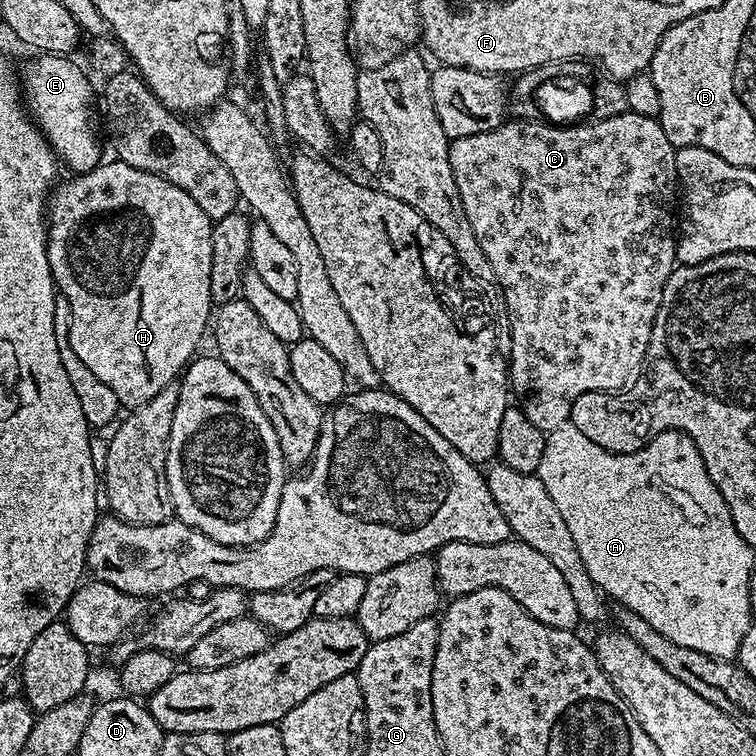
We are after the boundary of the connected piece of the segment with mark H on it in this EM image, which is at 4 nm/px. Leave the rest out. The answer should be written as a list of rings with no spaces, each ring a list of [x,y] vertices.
[[[112,158],[112,159],[109,159],[109,160],[110,160],[110,162],[109,162],[109,164],[108,164],[108,161],[107,161],[107,162],[101,162],[101,164],[100,164],[100,165],[99,165],[99,166],[97,166],[97,168],[92,168],[92,169],[91,169],[91,170],[89,170],[89,172],[82,172],[82,173],[79,173],[79,174],[76,174],[76,175],[73,175],[73,176],[72,176],[72,177],[71,177],[71,178],[72,178],[72,179],[73,179],[73,180],[68,180],[68,181],[66,181],[66,182],[65,182],[65,184],[63,184],[63,182],[60,182],[60,183],[57,183],[57,184],[56,184],[56,185],[55,185],[55,187],[53,187],[53,189],[52,189],[52,191],[51,191],[51,193],[50,193],[50,195],[49,195],[49,196],[48,196],[48,197],[47,197],[47,200],[46,200],[46,243],[47,243],[47,245],[48,245],[48,261],[49,261],[49,262],[50,262],[50,270],[51,270],[51,271],[52,271],[52,281],[53,281],[53,282],[55,282],[55,284],[56,284],[56,286],[57,286],[57,289],[58,289],[58,292],[59,292],[59,295],[62,295],[62,296],[64,296],[64,297],[65,297],[65,298],[66,298],[66,302],[70,302],[70,314],[71,314],[71,315],[72,315],[72,316],[71,316],[71,317],[70,317],[70,319],[69,319],[69,320],[68,320],[68,325],[69,325],[69,326],[70,326],[70,346],[74,346],[74,354],[78,354],[78,358],[82,358],[82,363],[84,363],[84,365],[85,365],[85,366],[87,366],[87,367],[88,367],[88,368],[89,368],[89,370],[90,370],[90,371],[92,371],[92,372],[93,372],[93,374],[94,374],[94,378],[98,378],[98,379],[99,379],[99,380],[101,380],[101,381],[102,381],[102,382],[106,382],[106,386],[110,386],[110,390],[114,390],[114,394],[118,394],[118,402],[119,402],[119,403],[120,403],[120,405],[122,405],[122,406],[123,406],[123,407],[124,407],[124,408],[125,408],[125,409],[128,409],[128,410],[131,410],[131,409],[133,409],[133,408],[141,408],[141,407],[142,407],[142,406],[143,406],[143,405],[144,405],[144,404],[145,404],[145,403],[146,403],[146,402],[150,402],[150,398],[154,398],[154,397],[155,397],[155,396],[157,396],[157,394],[158,394],[158,393],[160,393],[160,392],[161,392],[161,391],[162,391],[162,389],[164,389],[164,388],[167,388],[167,387],[169,387],[169,385],[171,385],[171,384],[172,384],[172,383],[173,383],[173,381],[175,381],[175,380],[176,380],[176,379],[177,379],[177,377],[179,377],[179,376],[180,376],[180,375],[181,375],[181,373],[183,373],[183,371],[184,371],[184,369],[185,369],[185,368],[187,368],[187,367],[188,367],[188,365],[189,365],[189,363],[190,363],[190,361],[191,361],[191,360],[192,360],[192,359],[193,359],[193,357],[195,357],[195,356],[196,356],[196,355],[197,355],[197,352],[198,352],[198,349],[196,349],[196,347],[198,347],[198,346],[199,346],[199,344],[200,344],[200,339],[202,339],[202,338],[203,338],[203,336],[204,336],[204,327],[206,327],[206,326],[207,326],[207,324],[208,324],[208,327],[209,327],[209,324],[210,324],[210,317],[211,317],[211,316],[212,316],[212,315],[213,315],[213,312],[214,312],[214,305],[213,305],[213,302],[212,302],[212,299],[211,299],[211,298],[210,298],[210,262],[211,262],[211,261],[212,261],[212,225],[213,225],[213,223],[214,223],[214,221],[212,221],[212,220],[211,220],[211,219],[210,219],[210,218],[209,218],[209,216],[207,216],[207,215],[206,215],[206,214],[202,214],[202,209],[200,209],[200,208],[199,208],[199,207],[198,207],[198,202],[194,202],[194,198],[190,198],[190,194],[186,194],[186,190],[178,190],[178,186],[174,186],[174,182],[166,182],[166,178],[162,178],[162,177],[161,177],[161,176],[159,176],[159,175],[158,175],[158,174],[150,174],[150,173],[149,173],[149,172],[143,172],[143,171],[142,171],[142,170],[138,170],[138,169],[137,169],[137,168],[135,168],[135,167],[134,167],[134,166],[126,166],[126,162],[122,162],[122,161],[121,161],[121,160],[118,160],[118,159],[115,159],[115,158]]]

